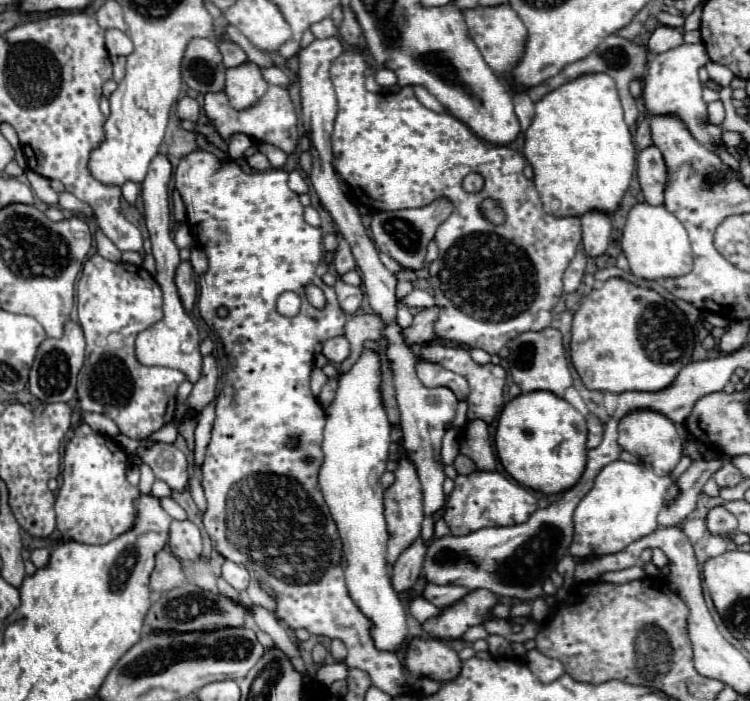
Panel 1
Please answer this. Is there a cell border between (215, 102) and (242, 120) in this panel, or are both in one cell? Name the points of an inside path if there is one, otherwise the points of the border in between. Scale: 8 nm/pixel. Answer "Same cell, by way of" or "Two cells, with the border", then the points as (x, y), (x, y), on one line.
Same cell, by way of (241, 127)

